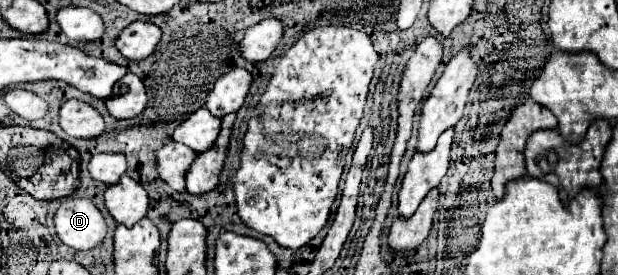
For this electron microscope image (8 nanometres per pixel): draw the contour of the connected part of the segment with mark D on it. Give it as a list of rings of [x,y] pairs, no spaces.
[[[65,199],[55,213],[55,231],[73,249],[93,249],[107,235],[101,211],[89,199]]]

